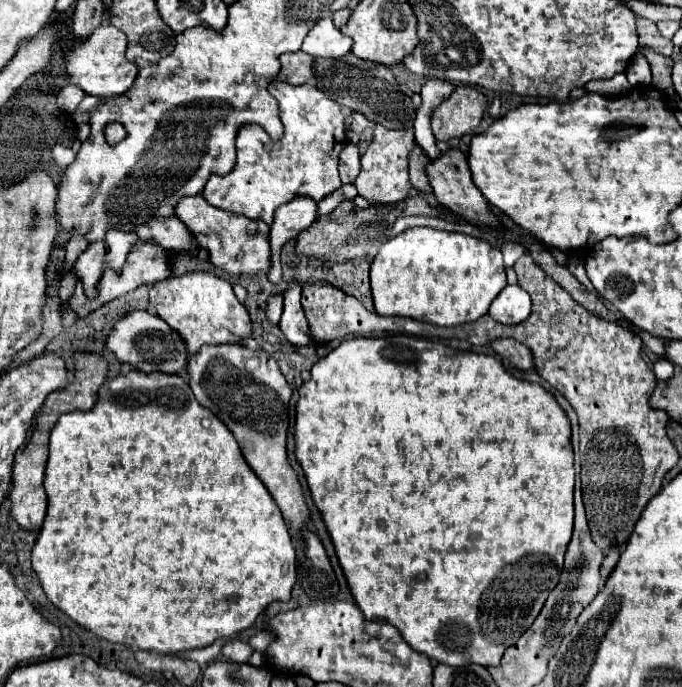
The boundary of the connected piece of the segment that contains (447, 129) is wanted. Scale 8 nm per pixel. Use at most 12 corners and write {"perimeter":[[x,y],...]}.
{"perimeter":[[459,86],[431,114],[435,138],[461,138],[479,126],[487,96]]}

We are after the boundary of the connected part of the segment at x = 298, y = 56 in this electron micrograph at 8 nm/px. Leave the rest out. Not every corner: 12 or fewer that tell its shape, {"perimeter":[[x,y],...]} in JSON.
{"perimeter":[[301,50],[281,54],[277,80],[303,84],[313,58]]}

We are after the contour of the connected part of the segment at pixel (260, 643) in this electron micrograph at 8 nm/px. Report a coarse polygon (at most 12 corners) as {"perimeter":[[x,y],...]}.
{"perimeter":[[261,630],[249,640],[257,652],[265,652],[273,633]]}

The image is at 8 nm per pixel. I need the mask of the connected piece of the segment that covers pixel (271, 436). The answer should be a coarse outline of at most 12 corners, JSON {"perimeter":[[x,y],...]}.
{"perimeter":[[201,346],[189,386],[235,436],[301,548],[287,462],[291,388],[275,358]]}

